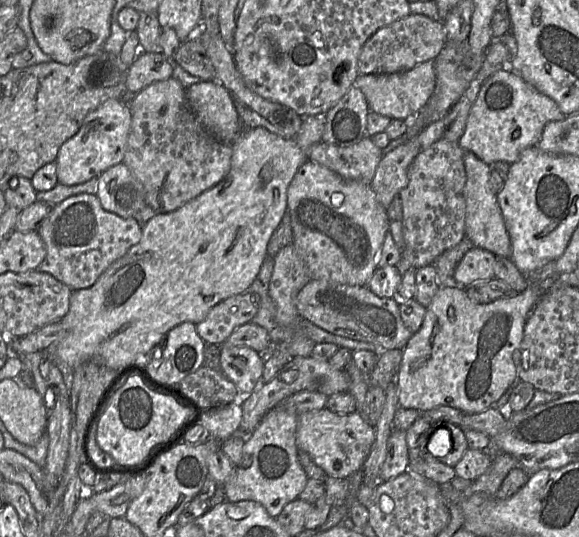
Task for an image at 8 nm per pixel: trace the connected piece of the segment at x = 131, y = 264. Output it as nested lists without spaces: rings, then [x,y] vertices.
[[[314,115],[302,116],[301,128],[296,136],[291,139],[280,137],[263,127],[242,128],[236,139],[232,142],[233,152],[230,170],[218,184],[171,212],[157,213],[142,228],[142,237],[139,243],[132,246],[124,256],[112,263],[92,286],[71,292],[69,311],[60,320],[64,331],[64,338],[48,350],[51,359],[64,374],[69,396],[72,371],[81,363],[91,360],[116,371],[129,362],[143,359],[172,328],[183,322],[192,322],[194,324],[202,322],[213,306],[228,297],[244,293],[250,287],[267,257],[268,242],[280,224],[283,215],[287,212],[287,189],[289,184],[298,168],[308,160],[309,148],[322,141],[323,132],[323,116]]]

